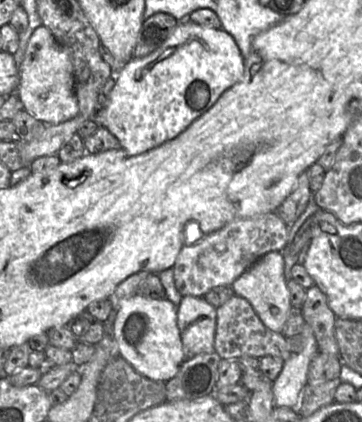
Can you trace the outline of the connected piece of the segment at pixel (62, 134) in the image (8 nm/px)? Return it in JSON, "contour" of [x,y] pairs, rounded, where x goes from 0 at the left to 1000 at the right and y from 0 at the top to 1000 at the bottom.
{"contour":[[[519,45],[492,50],[489,64],[436,116],[403,135],[365,137],[334,164],[318,204],[298,225],[296,246],[268,263],[257,282],[238,282],[215,270],[193,284],[133,296],[105,329],[52,336],[55,370],[69,391],[83,391],[105,372],[155,367],[171,341],[196,327],[238,284],[257,284],[271,299],[298,306],[331,336],[331,353],[356,367],[395,365],[486,327],[580,258],[627,211],[669,187],[674,152],[674,137],[646,90],[613,66],[558,62]]]}

